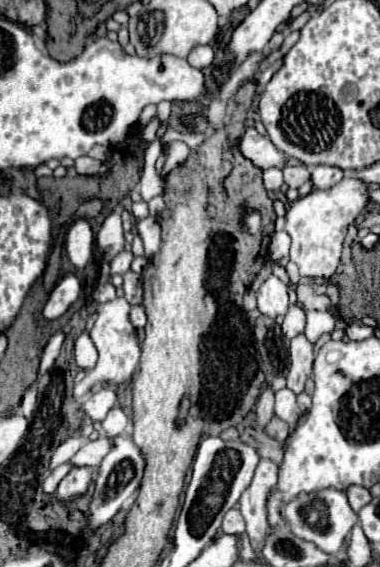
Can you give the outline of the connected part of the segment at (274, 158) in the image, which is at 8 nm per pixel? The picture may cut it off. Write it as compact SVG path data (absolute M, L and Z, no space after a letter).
M247 127L245 137L241 141L241 153L251 159L253 165L261 167L261 169L269 169L269 167L287 167L287 155L283 151L279 151L269 137L263 137L257 133L255 127Z

